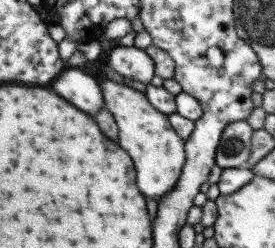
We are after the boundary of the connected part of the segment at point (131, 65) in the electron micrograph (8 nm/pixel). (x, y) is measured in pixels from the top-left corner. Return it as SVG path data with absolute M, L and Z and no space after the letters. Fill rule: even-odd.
M118 46L111 52L108 65L122 77L145 84L150 84L150 81L154 79L156 66L144 50L136 46Z

